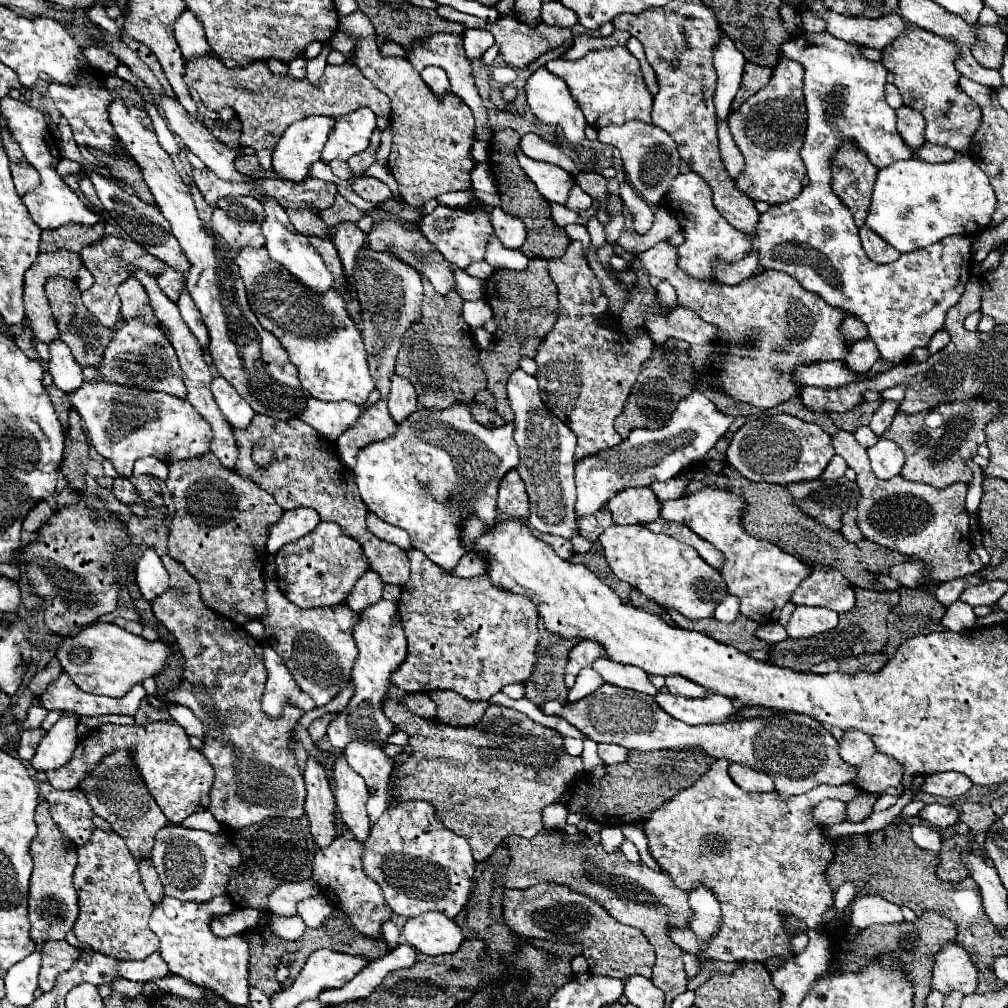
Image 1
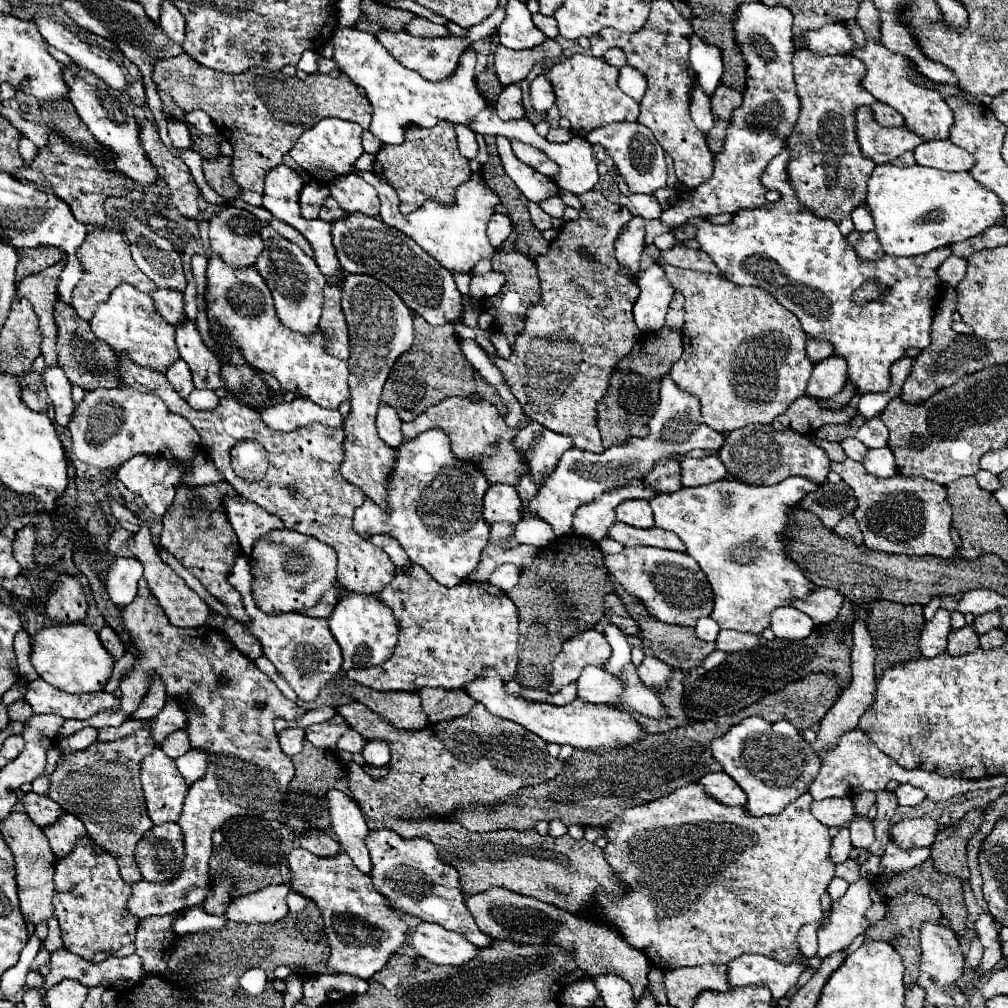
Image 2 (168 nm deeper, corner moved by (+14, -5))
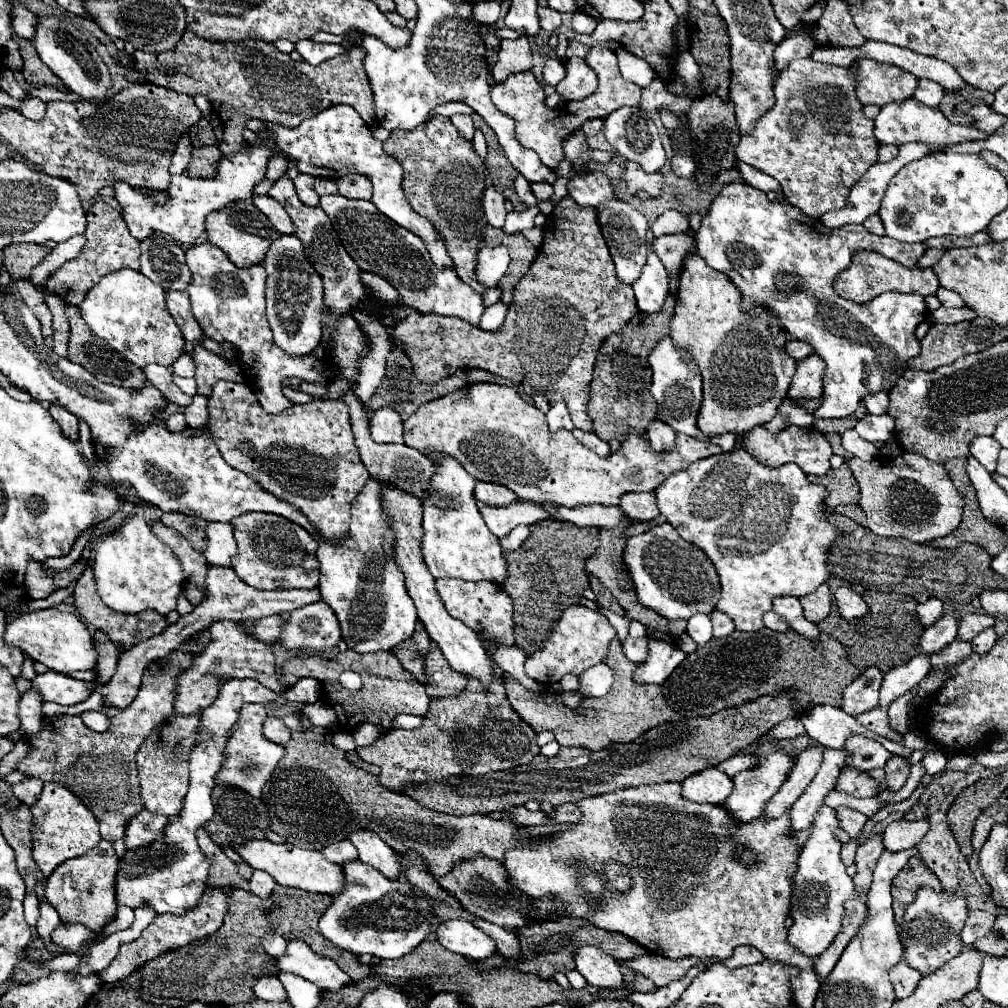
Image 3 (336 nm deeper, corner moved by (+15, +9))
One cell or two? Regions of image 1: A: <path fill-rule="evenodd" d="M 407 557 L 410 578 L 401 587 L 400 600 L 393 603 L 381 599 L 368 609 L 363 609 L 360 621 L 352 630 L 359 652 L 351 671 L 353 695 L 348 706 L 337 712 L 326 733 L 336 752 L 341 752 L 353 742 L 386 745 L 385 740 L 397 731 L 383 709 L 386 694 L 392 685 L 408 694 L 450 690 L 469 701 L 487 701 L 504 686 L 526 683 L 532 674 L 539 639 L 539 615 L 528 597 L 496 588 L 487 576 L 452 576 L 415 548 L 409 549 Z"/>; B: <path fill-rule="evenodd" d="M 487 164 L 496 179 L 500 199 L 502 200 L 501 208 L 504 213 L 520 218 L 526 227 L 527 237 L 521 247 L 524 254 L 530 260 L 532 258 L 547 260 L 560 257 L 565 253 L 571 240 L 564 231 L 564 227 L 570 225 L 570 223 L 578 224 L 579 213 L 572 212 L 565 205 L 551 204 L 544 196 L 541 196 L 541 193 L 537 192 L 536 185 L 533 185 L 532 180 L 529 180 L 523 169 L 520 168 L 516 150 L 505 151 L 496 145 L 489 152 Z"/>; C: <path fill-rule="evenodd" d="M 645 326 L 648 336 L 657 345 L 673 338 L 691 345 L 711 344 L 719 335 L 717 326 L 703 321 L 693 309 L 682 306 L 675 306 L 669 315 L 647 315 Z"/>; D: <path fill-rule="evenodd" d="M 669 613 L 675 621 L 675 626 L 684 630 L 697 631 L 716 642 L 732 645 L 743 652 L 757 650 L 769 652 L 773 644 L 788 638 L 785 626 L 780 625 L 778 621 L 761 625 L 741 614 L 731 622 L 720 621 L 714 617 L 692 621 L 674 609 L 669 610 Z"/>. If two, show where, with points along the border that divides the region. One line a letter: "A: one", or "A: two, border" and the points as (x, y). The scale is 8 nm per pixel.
A: two, border (397, 603), (397, 612), (406, 640), (406, 655), (391, 675), (390, 680), (393, 684)
B: two, border (551, 204), (551, 218), (563, 228)
C: one
D: two, border (761, 626), (755, 631), (755, 634), (762, 640), (772, 644)

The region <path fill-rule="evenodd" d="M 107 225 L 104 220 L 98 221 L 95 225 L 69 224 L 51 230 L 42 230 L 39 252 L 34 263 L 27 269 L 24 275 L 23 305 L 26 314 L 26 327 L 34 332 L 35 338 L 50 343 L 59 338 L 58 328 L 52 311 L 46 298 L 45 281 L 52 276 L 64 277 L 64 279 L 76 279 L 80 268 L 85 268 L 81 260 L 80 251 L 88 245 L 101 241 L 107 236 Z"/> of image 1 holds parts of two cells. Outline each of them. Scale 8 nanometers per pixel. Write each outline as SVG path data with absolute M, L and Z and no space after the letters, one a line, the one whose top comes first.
M104 220L95 225L69 224L51 230L42 230L39 252L55 252L57 249L67 249L79 253L88 245L101 241L107 236L107 225Z
M57 249L55 252L38 252L36 260L24 275L23 305L27 320L26 327L34 332L35 338L37 337L37 339L46 344L59 338L59 335L56 322L49 307L48 298L46 298L45 281L52 276L75 280L80 268L85 268L85 266L79 253L74 253L67 249Z

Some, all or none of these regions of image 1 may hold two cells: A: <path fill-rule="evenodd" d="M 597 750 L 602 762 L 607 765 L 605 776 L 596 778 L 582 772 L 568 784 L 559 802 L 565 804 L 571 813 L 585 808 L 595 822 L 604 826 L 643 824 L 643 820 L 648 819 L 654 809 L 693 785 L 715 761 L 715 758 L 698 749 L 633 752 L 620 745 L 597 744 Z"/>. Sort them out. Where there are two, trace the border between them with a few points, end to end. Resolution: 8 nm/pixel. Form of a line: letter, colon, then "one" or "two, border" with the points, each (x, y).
A: two, border (630, 751), (629, 757), (626, 760), (607, 766)

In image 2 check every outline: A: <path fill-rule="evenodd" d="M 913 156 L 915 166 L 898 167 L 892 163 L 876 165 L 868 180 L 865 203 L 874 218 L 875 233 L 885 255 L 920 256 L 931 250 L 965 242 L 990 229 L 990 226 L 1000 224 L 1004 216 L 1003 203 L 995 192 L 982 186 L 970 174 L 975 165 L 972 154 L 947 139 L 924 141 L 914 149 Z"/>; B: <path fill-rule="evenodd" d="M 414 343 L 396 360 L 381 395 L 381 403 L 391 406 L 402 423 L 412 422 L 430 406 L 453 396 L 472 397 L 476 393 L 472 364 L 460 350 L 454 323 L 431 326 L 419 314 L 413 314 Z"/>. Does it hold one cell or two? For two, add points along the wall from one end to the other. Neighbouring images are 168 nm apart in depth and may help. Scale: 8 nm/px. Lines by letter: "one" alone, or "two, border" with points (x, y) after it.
A: two, border (916, 164), (949, 171), (968, 171)
B: one

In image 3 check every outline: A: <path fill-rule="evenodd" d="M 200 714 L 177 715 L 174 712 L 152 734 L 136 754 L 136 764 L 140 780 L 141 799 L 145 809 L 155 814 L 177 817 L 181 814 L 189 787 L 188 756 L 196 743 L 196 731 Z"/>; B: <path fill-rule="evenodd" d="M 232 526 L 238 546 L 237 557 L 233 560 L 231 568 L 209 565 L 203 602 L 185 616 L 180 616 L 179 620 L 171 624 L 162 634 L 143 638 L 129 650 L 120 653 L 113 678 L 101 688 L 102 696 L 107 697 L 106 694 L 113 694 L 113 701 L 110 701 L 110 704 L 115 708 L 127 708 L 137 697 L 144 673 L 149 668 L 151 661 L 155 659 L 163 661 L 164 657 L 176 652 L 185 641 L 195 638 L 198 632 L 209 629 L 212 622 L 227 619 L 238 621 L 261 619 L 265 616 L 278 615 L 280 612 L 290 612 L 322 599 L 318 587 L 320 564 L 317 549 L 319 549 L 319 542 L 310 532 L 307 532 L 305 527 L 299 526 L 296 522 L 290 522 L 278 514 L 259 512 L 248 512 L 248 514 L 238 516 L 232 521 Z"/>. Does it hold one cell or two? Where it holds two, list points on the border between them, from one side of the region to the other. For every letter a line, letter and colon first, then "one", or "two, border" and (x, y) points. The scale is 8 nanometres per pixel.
A: one
B: two, border (232, 567), (243, 580), (258, 589), (274, 590), (317, 587)

